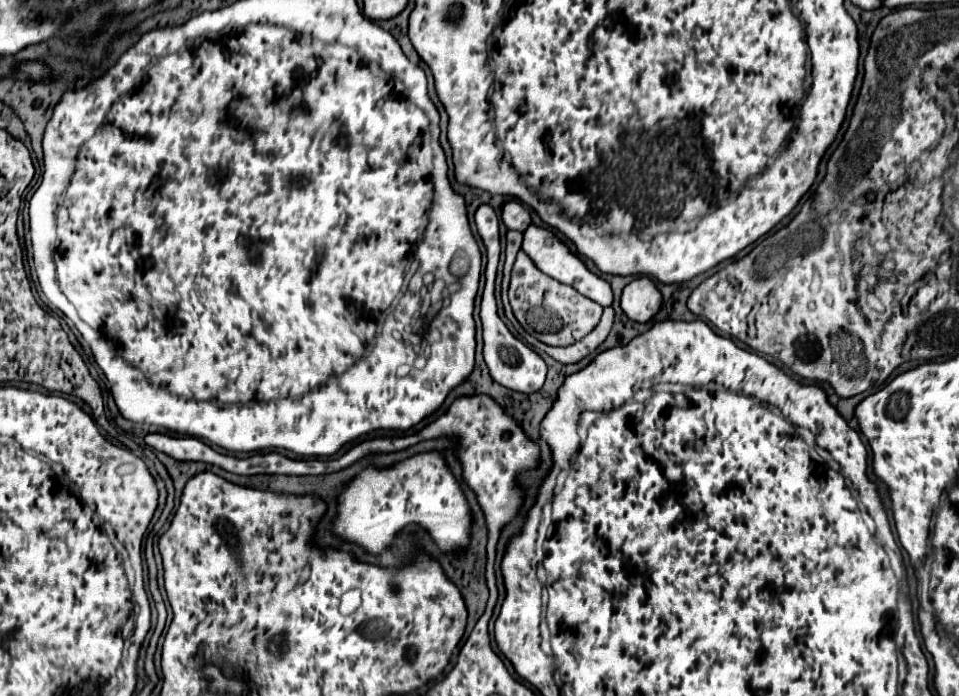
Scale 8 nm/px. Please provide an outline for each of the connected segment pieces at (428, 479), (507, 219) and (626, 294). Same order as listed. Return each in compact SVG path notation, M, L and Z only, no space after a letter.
M437 451L419 453L389 469L367 469L363 475L357 475L339 495L333 533L349 537L349 541L361 545L365 551L379 555L411 523L423 525L441 551L459 551L469 545L473 525L469 505Z
M509 201L503 205L501 211L501 219L507 225L507 229L517 229L517 231L525 231L531 225L531 217L525 209L523 203L519 201Z
M649 277L633 279L621 295L621 309L637 323L651 321L661 307L661 293Z

